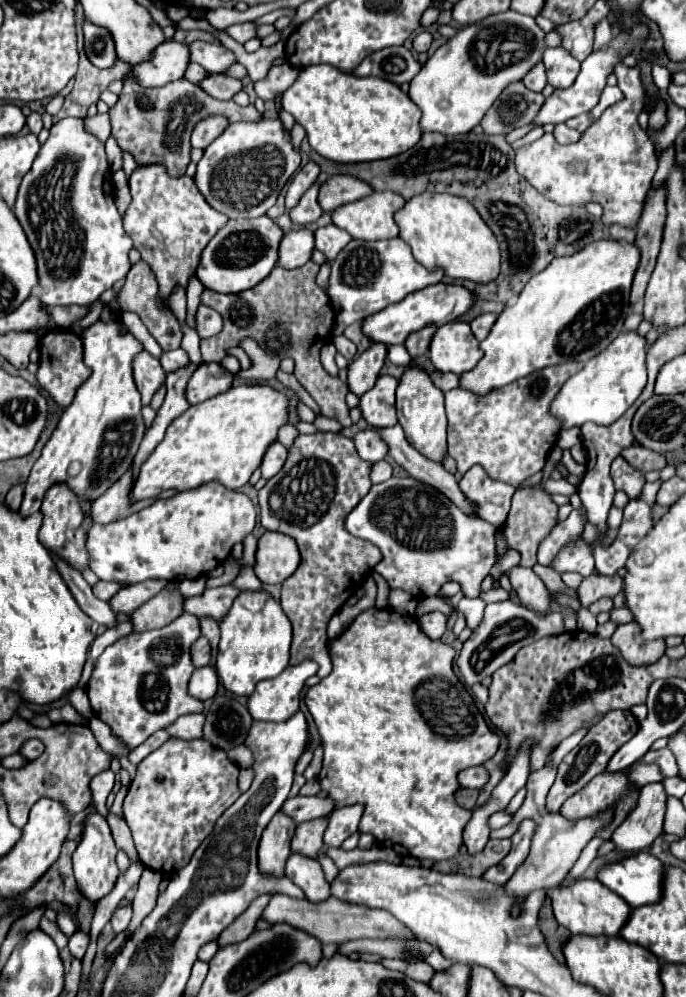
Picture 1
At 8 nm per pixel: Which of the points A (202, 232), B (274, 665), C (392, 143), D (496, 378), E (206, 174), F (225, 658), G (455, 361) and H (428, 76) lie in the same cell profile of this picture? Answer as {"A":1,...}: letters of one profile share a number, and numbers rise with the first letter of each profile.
{"A":1,"B":2,"C":3,"D":4,"E":5,"F":2,"G":6,"H":7}

